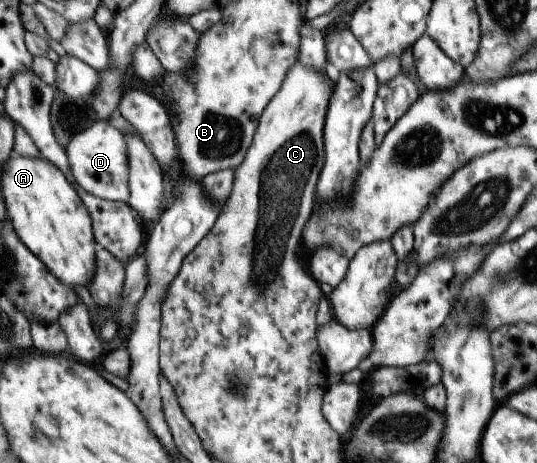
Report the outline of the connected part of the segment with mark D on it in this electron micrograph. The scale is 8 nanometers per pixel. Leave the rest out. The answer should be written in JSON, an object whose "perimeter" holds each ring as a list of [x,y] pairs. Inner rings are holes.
{"perimeter":[[[96,120],[84,131],[73,135],[65,147],[72,181],[84,192],[111,202],[125,202],[127,186],[127,145],[120,130],[107,120]]]}

